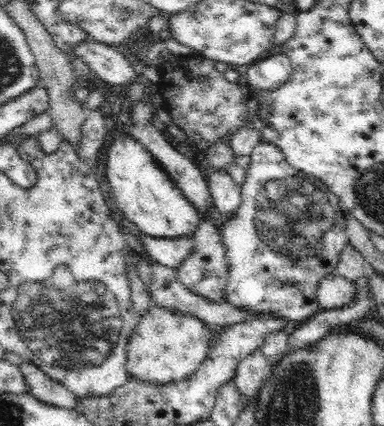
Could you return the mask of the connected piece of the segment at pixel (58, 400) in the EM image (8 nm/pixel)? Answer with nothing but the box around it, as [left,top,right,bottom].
[20,362,77,410]

